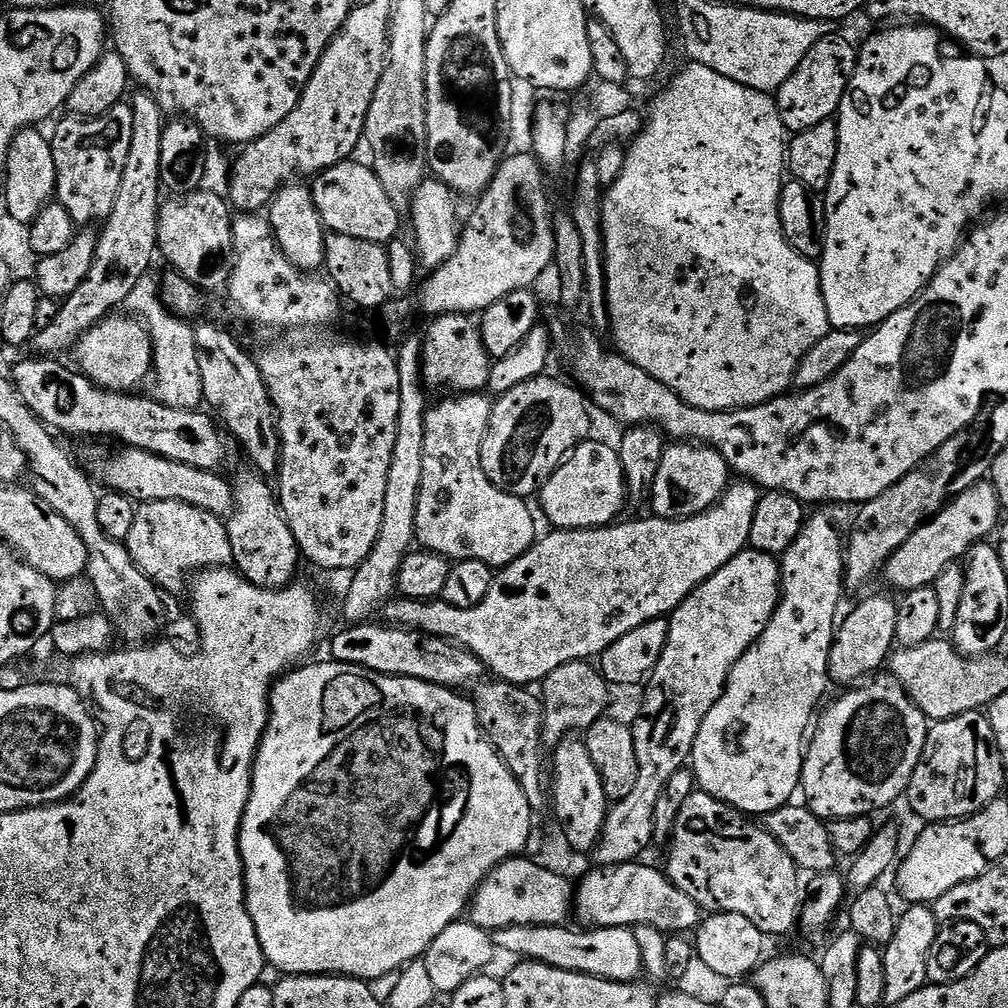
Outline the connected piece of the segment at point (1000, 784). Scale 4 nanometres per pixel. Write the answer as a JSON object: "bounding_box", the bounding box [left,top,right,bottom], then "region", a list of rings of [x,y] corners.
{"bounding_box":[906,711,1006,822],"region":[[[983,711],[967,712],[949,720],[935,721],[929,727],[928,737],[922,750],[922,758],[914,770],[908,783],[906,801],[924,819],[924,822],[951,822],[962,820],[965,816],[973,816],[981,812],[988,804],[992,804],[1001,795],[1004,788],[1006,769],[1002,766],[1002,758],[998,750],[998,742],[994,742],[994,730],[990,730],[990,722]]]}

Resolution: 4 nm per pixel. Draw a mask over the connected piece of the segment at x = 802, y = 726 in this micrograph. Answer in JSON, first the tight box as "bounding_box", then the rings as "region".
{"bounding_box":[690,526,846,818],"region":[[[811,526],[800,529],[800,537],[785,550],[780,560],[780,604],[770,618],[768,629],[746,650],[746,654],[742,654],[742,658],[738,658],[723,694],[710,714],[706,714],[698,730],[698,738],[694,738],[690,771],[696,777],[699,791],[749,817],[763,818],[778,810],[789,803],[800,788],[806,737],[821,707],[820,699],[830,688],[828,663],[838,627],[836,611],[840,608],[840,595],[846,592],[845,555],[845,541],[840,541],[834,529]]]}

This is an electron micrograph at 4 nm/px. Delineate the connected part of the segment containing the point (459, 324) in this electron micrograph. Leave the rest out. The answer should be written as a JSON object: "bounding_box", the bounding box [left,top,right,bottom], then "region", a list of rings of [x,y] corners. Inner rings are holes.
{"bounding_box":[422,312,493,394],"region":[[[451,312],[448,316],[437,316],[431,321],[432,324],[428,328],[428,333],[423,333],[422,336],[422,379],[429,389],[432,388],[448,388],[444,390],[451,390],[456,394],[480,394],[487,389],[488,379],[490,378],[490,370],[493,366],[493,359],[488,355],[486,346],[482,340],[482,334],[480,333],[479,323],[471,315],[465,314],[463,312]]]}

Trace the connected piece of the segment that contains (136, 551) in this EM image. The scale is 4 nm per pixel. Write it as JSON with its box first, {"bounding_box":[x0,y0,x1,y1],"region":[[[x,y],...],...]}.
{"bounding_box":[126,500,232,594],"region":[[[150,500],[141,503],[126,543],[132,561],[169,594],[182,591],[184,583],[186,588],[191,572],[200,574],[232,564],[227,523],[221,517],[198,510],[186,502]]]}

